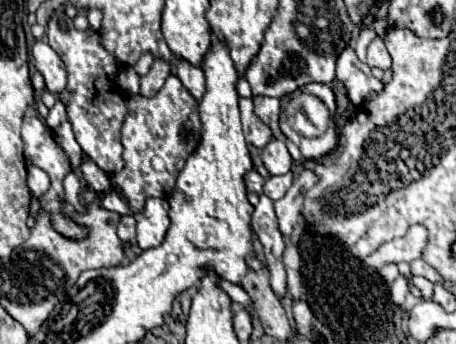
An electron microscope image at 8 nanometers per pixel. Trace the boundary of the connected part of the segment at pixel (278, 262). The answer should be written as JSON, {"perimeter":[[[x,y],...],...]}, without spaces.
{"perimeter":[[[261,195],[259,205],[253,211],[251,227],[257,235],[257,239],[263,245],[263,257],[271,273],[271,289],[279,299],[287,297],[287,275],[283,267],[283,235],[277,227],[277,215],[273,211],[273,201],[265,195]]]}

